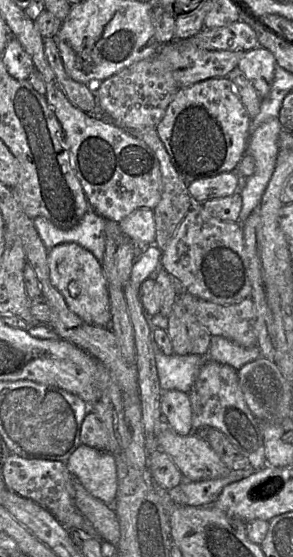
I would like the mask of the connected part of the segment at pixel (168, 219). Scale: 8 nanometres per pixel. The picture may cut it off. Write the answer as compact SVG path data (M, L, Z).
M143 128L137 130L127 130L137 139L143 141L156 155L161 170L161 199L156 207L153 209L155 220L155 244L163 251L174 235L176 234L180 224L191 210L195 203L188 191L188 184L179 176L174 168L169 154L167 153L164 144L159 138L155 128Z

